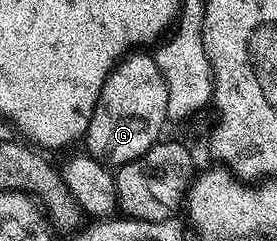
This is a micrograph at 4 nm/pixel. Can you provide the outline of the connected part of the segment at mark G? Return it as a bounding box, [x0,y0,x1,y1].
[83,51,167,167]

